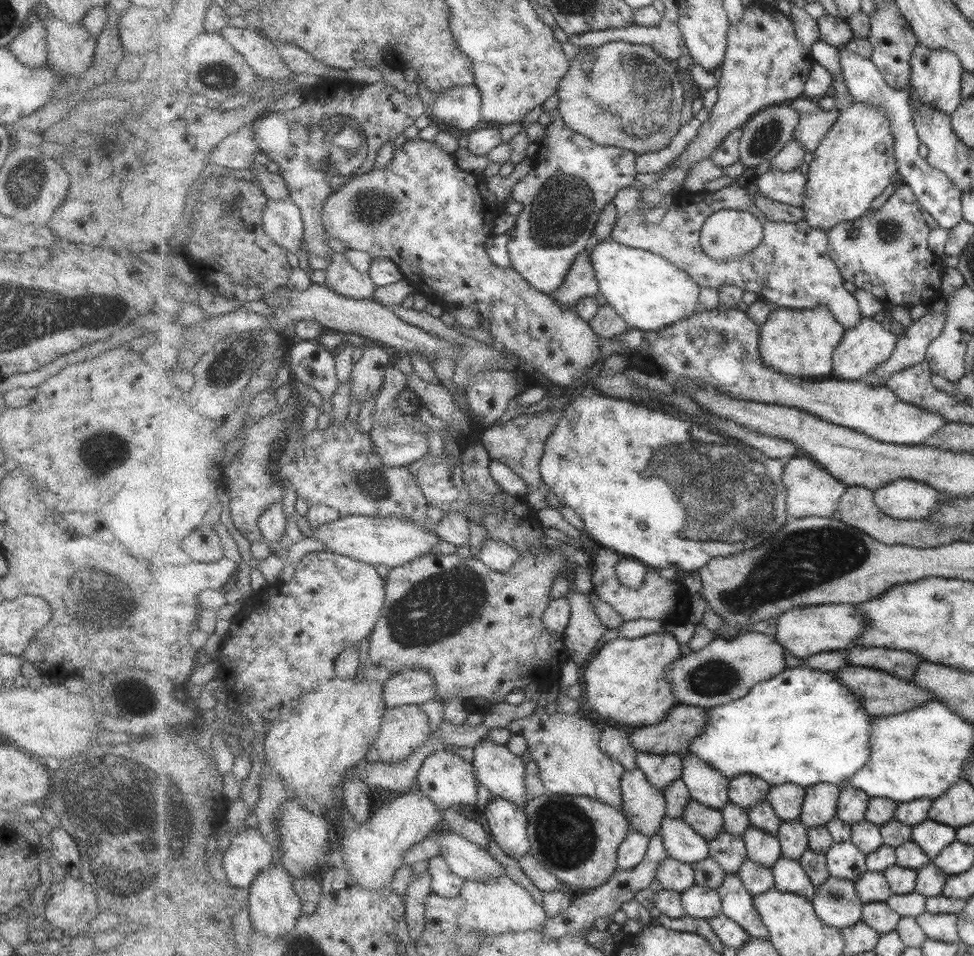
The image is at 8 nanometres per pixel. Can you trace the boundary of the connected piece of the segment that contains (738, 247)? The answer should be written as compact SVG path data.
M720 211L701 230L700 244L713 260L743 258L764 237L762 222L750 212Z

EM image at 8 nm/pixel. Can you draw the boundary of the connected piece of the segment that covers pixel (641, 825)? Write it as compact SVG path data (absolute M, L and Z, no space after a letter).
M637 767L624 772L622 796L623 811L632 830L653 837L668 812L664 791L648 779L643 769Z

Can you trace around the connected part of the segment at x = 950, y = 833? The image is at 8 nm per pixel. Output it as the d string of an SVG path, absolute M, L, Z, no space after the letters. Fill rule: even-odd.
M927 819L913 827L912 840L932 858L936 859L951 843L957 841L956 828Z

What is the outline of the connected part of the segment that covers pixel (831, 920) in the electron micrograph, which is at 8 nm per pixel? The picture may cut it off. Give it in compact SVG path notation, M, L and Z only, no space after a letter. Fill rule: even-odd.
M830 877L817 888L813 901L819 918L840 930L863 919L864 903L858 895L856 881Z

